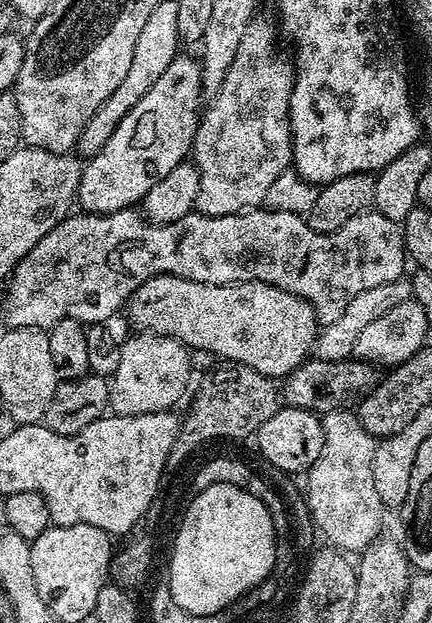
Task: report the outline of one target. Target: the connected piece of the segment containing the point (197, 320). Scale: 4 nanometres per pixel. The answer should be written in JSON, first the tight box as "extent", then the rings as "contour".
{"extent":[123,276,319,378],"contour":[[[153,276],[147,282],[143,282],[143,286],[139,286],[129,296],[129,303],[123,309],[124,315],[129,315],[129,320],[134,324],[134,329],[144,330],[146,333],[154,336],[170,336],[175,338],[181,344],[190,350],[198,348],[201,352],[210,352],[213,356],[222,356],[222,361],[229,364],[242,364],[243,366],[251,366],[255,370],[259,370],[259,374],[264,376],[272,376],[274,378],[284,378],[290,372],[295,371],[303,364],[307,357],[314,351],[314,341],[318,337],[319,325],[317,316],[313,313],[313,308],[306,300],[299,298],[295,294],[291,294],[287,290],[279,290],[273,284],[264,284],[258,280],[254,280],[248,284],[204,284],[198,280],[188,280],[182,276]]]}

